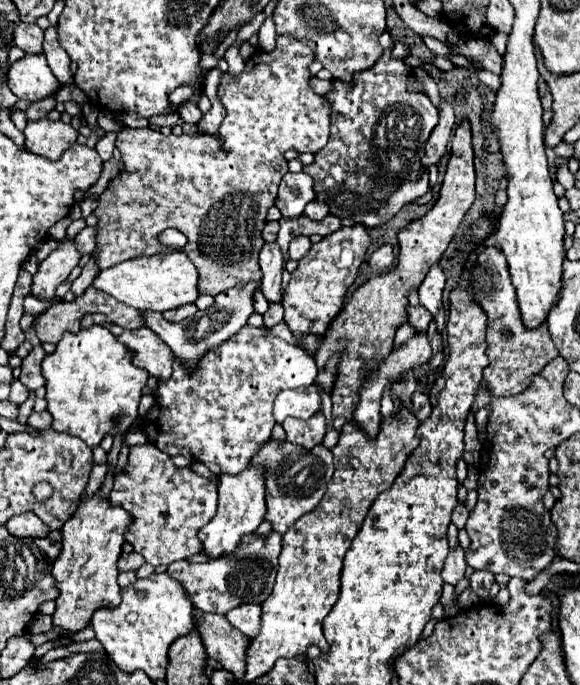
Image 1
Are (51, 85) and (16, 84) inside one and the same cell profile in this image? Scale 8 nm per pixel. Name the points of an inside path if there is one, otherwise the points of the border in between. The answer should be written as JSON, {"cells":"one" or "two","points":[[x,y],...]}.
{"cells":"one","points":[[33,87]]}

